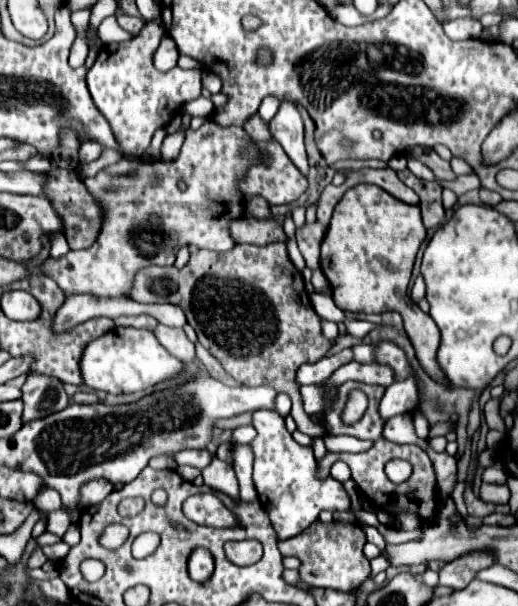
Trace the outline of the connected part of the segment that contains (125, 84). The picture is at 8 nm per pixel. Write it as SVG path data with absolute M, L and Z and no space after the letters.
M156 18L148 22L136 38L104 44L94 66L88 70L86 80L94 104L108 120L116 142L120 144L120 152L126 158L142 158L150 146L156 128L166 126L184 102L196 100L202 92L200 70L182 70L176 66L170 72L158 72L154 68L152 56L162 36L164 24L160 18Z

